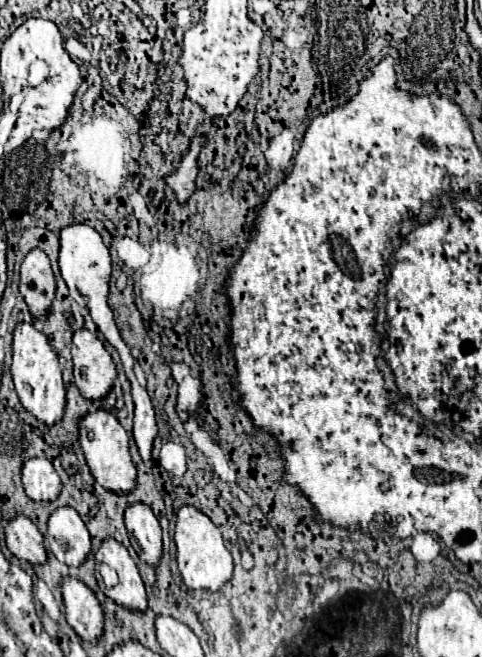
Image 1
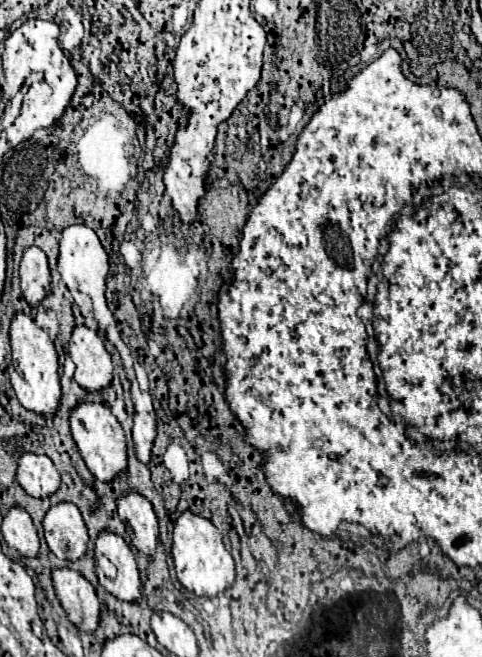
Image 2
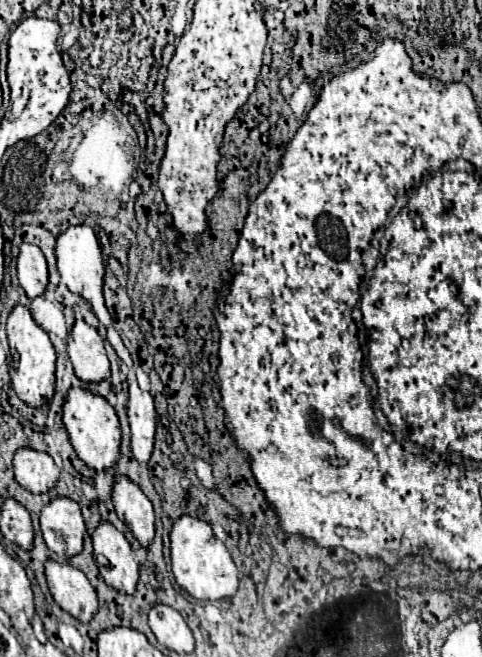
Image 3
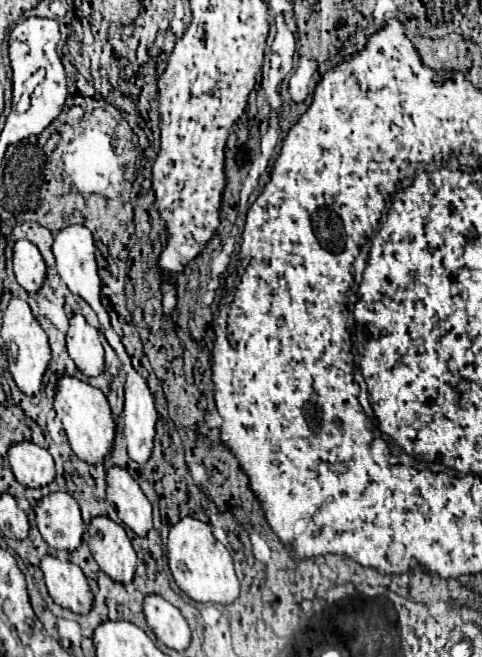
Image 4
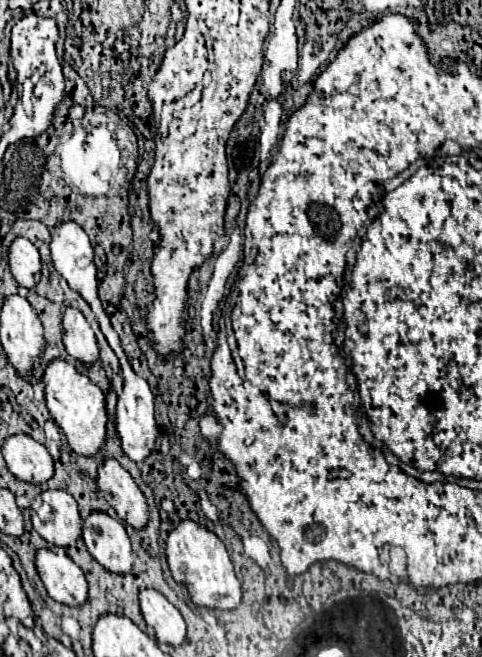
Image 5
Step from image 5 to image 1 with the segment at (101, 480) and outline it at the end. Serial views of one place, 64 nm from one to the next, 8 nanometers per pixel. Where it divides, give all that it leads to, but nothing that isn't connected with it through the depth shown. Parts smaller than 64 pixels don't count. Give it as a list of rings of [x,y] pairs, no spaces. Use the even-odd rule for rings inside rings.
[[[132,504],[124,512],[124,522],[138,558],[156,568],[162,558],[162,530],[154,512],[144,504]]]

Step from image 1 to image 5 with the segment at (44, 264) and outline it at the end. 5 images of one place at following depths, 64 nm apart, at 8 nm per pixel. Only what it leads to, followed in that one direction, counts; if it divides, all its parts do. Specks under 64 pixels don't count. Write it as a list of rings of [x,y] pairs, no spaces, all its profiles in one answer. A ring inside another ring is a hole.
[[[16,238],[10,246],[10,270],[16,278],[16,282],[28,290],[32,290],[42,272],[42,262],[38,248],[32,242],[26,242],[26,238]]]

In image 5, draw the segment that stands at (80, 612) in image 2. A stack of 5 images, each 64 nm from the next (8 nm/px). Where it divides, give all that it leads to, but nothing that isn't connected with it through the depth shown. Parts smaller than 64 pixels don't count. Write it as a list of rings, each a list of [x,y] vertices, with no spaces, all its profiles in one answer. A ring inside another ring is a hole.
[[[42,548],[36,554],[36,568],[52,600],[66,606],[82,606],[88,600],[84,572],[70,562],[68,554]]]

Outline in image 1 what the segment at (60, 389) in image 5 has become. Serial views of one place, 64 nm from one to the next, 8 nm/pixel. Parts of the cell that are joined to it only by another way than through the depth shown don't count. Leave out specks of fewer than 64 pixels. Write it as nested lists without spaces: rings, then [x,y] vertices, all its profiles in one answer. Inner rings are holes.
[[[96,410],[92,414],[86,414],[86,418],[82,418],[82,422],[80,422],[80,444],[82,444],[84,456],[86,456],[88,468],[98,484],[102,484],[106,490],[110,490],[118,496],[134,490],[136,466],[130,458],[128,434],[112,414],[104,412],[104,410]]]

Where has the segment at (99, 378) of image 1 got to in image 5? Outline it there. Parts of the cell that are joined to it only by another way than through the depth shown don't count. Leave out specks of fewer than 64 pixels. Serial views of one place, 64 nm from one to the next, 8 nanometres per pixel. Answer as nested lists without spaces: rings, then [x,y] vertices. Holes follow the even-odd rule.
[[[66,308],[62,326],[64,326],[66,352],[74,360],[80,360],[86,368],[92,368],[100,358],[100,348],[98,348],[94,330],[90,328],[82,312],[76,308]]]

